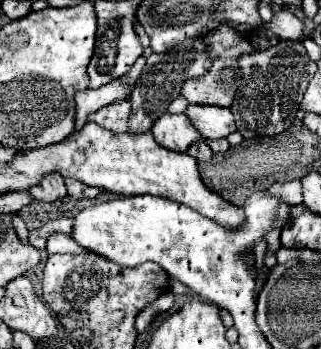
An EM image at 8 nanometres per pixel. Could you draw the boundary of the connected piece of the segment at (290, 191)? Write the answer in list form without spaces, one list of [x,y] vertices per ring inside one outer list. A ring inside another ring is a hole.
[[[301,180],[274,183],[266,191],[272,193],[272,195],[276,195],[278,199],[288,199],[288,205],[296,205],[296,203],[303,202]]]

